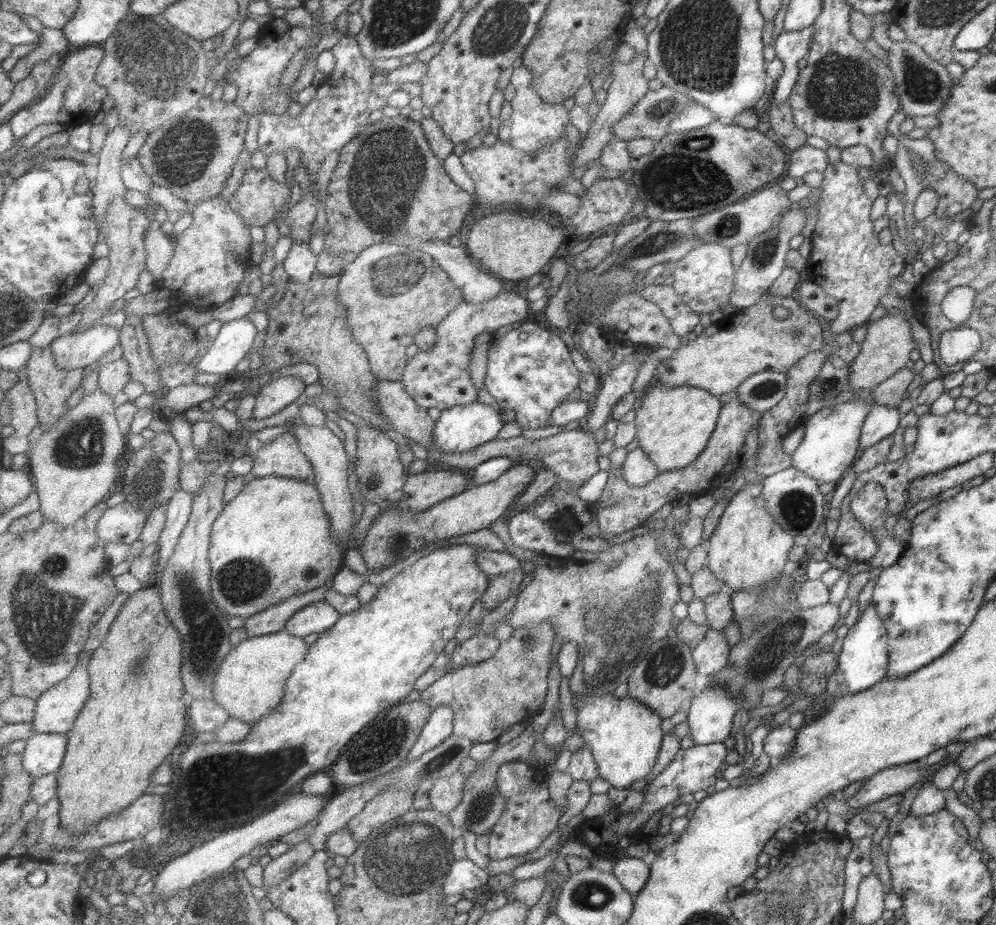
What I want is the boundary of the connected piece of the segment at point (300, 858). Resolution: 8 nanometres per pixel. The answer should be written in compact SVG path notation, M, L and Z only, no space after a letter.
M303 841L296 845L290 845L286 853L272 859L263 868L264 890L268 892L271 888L283 884L291 874L317 853L317 848L313 848L311 842Z

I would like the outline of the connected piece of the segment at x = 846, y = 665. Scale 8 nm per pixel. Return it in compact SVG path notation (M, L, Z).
M869 601L855 624L848 628L848 632L843 638L841 653L836 658L837 672L843 675L841 688L849 693L857 693L878 684L886 674L887 660L886 629L879 621L879 614L875 612L875 606Z

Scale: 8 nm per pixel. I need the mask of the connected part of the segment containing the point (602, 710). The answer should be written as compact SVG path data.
M612 693L596 698L578 698L576 704L573 697L573 706L577 709L578 734L584 737L585 745L591 750L599 777L607 781L611 787L624 789L639 779L648 779L651 768L656 764L664 734L660 728L661 718L655 712L633 697L616 698Z

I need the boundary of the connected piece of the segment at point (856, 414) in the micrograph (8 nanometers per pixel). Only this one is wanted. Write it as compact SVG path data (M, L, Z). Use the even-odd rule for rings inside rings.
M853 398L847 402L837 402L833 407L821 407L804 422L803 438L791 456L791 467L797 468L805 476L811 476L817 483L835 482L842 478L855 460L858 440L865 415L870 405Z

